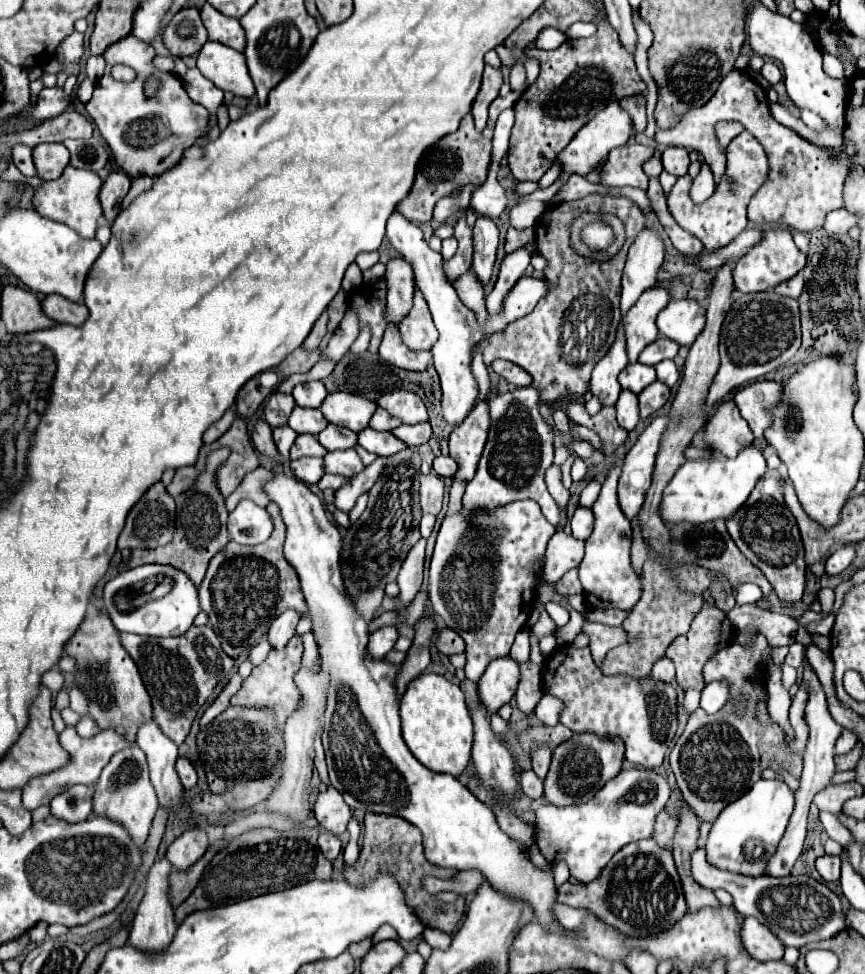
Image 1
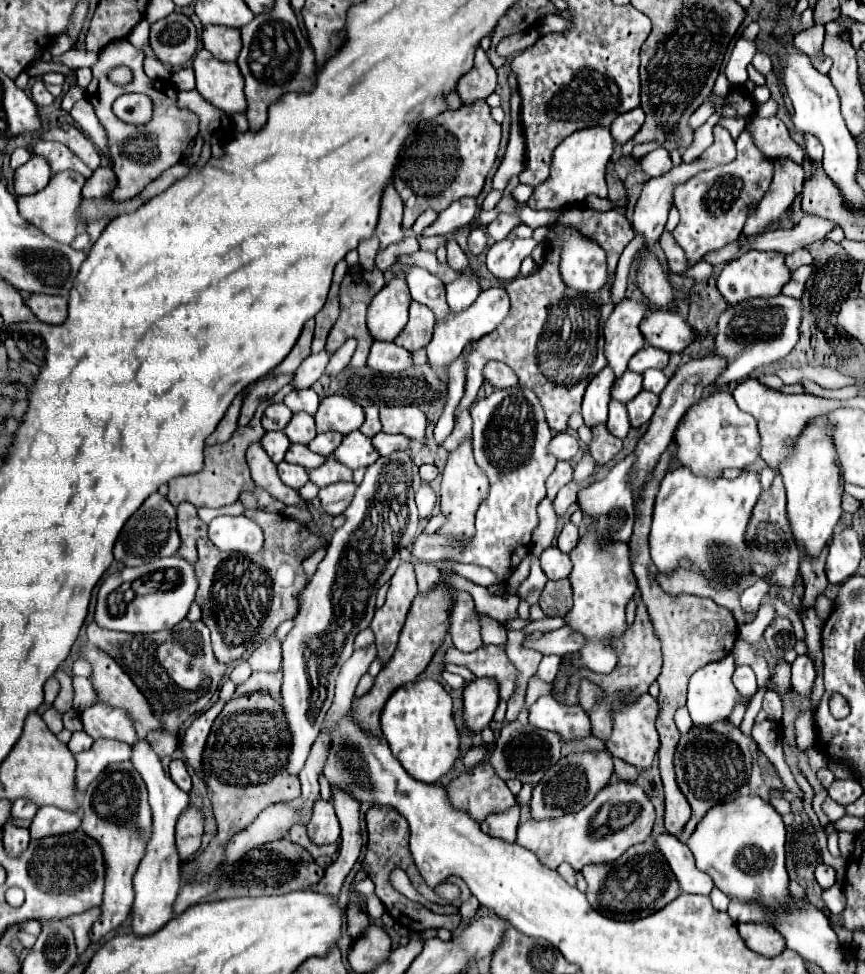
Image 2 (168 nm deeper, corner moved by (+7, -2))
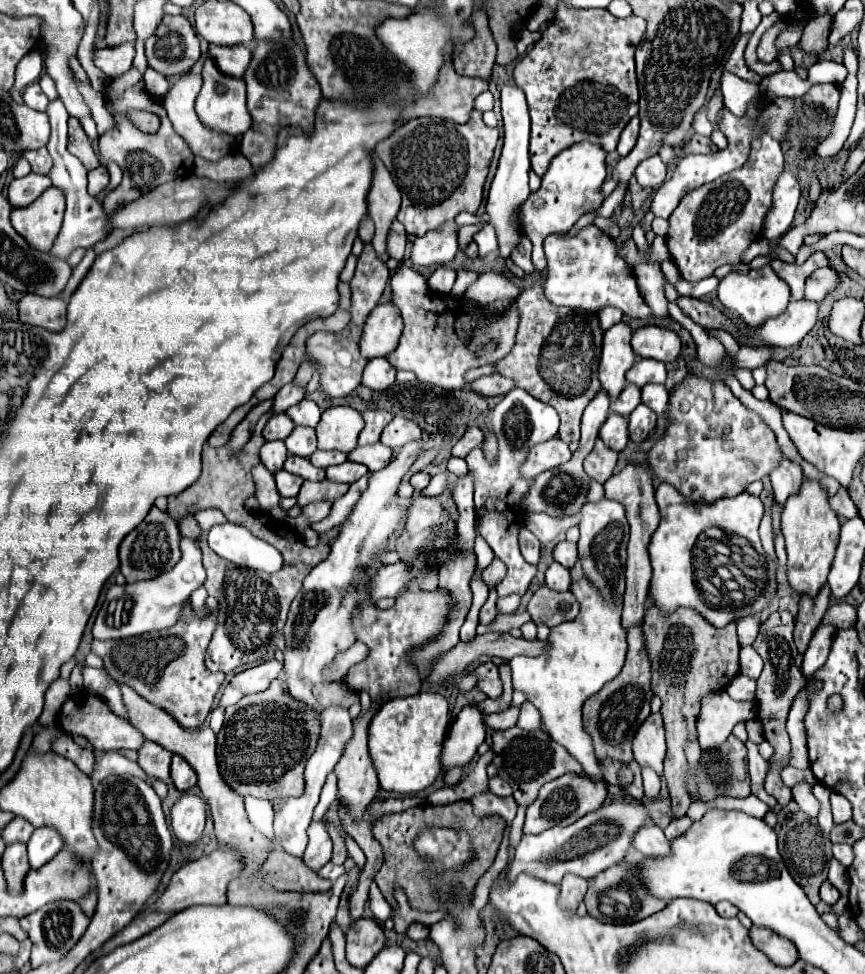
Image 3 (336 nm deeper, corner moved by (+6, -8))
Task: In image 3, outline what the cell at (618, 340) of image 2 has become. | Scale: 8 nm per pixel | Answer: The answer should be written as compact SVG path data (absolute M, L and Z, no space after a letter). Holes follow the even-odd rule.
M616 323L604 333L598 379L602 391L606 391L612 399L616 399L626 387L624 375L636 361L634 349L630 345L630 337L632 337L632 329L626 323Z

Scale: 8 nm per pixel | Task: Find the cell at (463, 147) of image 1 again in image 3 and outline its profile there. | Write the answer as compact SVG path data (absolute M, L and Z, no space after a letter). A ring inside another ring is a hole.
M472 111L464 125L438 119L418 117L400 125L390 137L382 139L374 151L394 175L402 191L398 221L416 237L452 221L460 211L476 213L482 203L484 181L498 141L498 129L486 127L480 111Z

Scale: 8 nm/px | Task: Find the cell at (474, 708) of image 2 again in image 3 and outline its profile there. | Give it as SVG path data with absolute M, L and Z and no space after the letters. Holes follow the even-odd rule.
M476 705L464 707L450 725L448 739L442 749L442 771L464 767L474 757L476 749L484 743L486 725L484 715Z

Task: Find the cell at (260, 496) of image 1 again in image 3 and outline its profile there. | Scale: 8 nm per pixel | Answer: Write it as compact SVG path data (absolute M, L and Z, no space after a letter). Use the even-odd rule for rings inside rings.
M214 509L198 511L198 513L194 515L194 519L198 521L198 525L200 525L202 531L208 531L210 525L216 525L216 523L224 523L224 521L226 521L226 517L224 517L220 511L214 511Z

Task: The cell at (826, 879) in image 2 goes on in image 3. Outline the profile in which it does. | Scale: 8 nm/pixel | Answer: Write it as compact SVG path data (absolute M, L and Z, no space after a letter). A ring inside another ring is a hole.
M824 881L822 887L820 887L820 899L822 899L824 903L828 903L828 905L834 905L834 903L838 901L838 897L840 897L838 889L836 889L830 881Z

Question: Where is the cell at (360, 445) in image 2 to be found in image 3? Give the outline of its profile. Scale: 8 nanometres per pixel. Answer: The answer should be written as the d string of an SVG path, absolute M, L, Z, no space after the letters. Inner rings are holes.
M346 461L342 465L334 465L334 467L328 467L326 469L326 479L328 481L334 481L334 483L354 483L358 481L362 475L366 475L368 469L360 463L352 463L352 461Z

